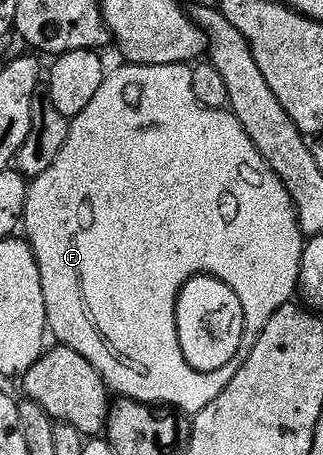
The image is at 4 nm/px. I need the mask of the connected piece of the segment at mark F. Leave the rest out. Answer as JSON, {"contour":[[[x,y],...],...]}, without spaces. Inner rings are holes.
{"contour":[[[127,64],[122,67],[117,69],[112,76],[111,73],[104,75],[101,90],[97,90],[93,102],[89,102],[89,106],[85,106],[85,110],[81,110],[81,114],[77,114],[70,121],[67,141],[65,146],[61,146],[61,154],[57,154],[53,166],[49,166],[45,174],[36,176],[30,181],[22,231],[37,258],[37,266],[41,270],[41,290],[45,294],[45,314],[50,335],[56,336],[59,339],[56,341],[62,347],[77,350],[77,354],[81,354],[85,362],[89,362],[98,370],[112,393],[152,406],[172,404],[180,413],[194,414],[205,410],[205,406],[209,406],[213,398],[217,398],[227,389],[229,382],[233,382],[233,374],[237,374],[245,358],[249,358],[269,318],[273,318],[273,314],[277,314],[281,306],[290,304],[296,299],[305,237],[303,229],[299,226],[299,215],[295,212],[295,204],[291,201],[291,195],[287,193],[287,187],[280,182],[277,174],[273,174],[265,158],[261,158],[257,146],[253,146],[241,122],[237,122],[237,118],[229,110],[203,108],[201,102],[197,102],[197,94],[193,94],[193,74],[188,65]],[[195,276],[212,276],[225,282],[225,286],[229,286],[229,290],[233,290],[233,294],[241,298],[241,306],[247,313],[247,325],[243,331],[241,346],[233,362],[225,362],[221,370],[198,372],[193,366],[189,366],[179,345],[177,334],[179,292]]]}

